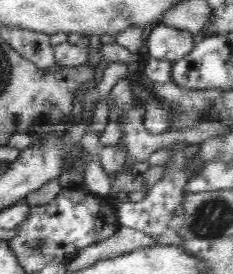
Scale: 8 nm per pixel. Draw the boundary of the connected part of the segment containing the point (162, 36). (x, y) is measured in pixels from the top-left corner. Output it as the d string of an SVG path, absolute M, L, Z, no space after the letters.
M157 23L157 27L151 31L147 49L151 57L167 59L168 62L181 60L194 48L195 36L185 30L180 30L163 23Z

